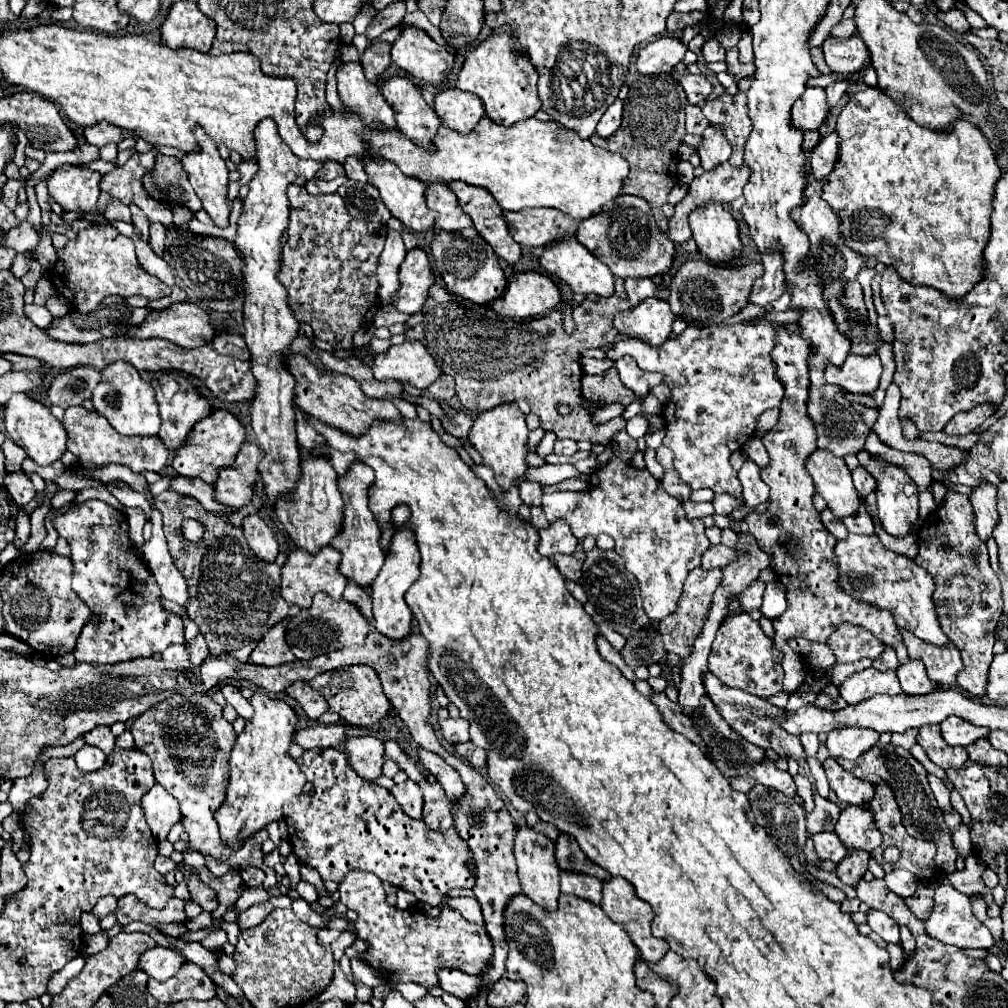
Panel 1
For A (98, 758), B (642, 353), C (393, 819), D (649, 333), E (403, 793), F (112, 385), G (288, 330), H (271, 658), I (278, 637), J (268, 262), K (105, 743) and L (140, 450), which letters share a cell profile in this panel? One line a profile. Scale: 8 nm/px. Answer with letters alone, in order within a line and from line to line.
A
B
C
D
E
F
G J
H I
K
L

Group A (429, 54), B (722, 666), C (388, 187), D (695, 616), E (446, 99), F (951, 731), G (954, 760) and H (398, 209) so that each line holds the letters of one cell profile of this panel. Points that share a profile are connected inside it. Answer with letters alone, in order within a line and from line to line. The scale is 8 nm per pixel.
A
B
C H
D
E
F
G

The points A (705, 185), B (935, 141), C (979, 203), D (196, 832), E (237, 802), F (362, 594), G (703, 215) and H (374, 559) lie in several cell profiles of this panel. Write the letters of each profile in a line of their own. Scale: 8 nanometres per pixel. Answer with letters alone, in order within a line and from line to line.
A
B C
D
E
F
G
H

